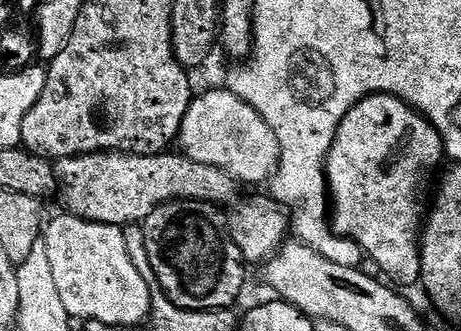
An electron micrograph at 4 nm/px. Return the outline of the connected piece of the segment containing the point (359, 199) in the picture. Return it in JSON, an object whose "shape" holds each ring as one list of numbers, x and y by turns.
{"shape":[[365,96,352,110,348,110,336,130,330,157,326,159,328,192,332,197,332,227,338,235,348,236,357,242,363,253,382,267,381,275,391,285,417,285,422,279,418,249,424,208,422,212,418,195,422,192,422,184,433,178,434,171,436,176,441,160,444,160,444,145,440,133,428,123,426,117,395,96]]}

